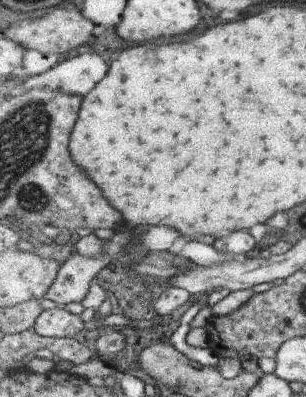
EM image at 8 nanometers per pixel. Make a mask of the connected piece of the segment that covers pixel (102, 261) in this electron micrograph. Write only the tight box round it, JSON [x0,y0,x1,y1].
[46,254,112,307]

